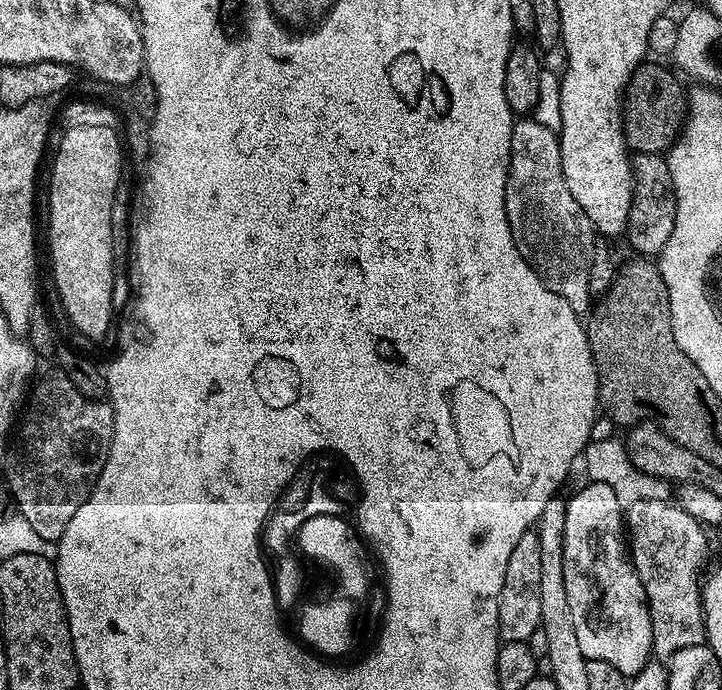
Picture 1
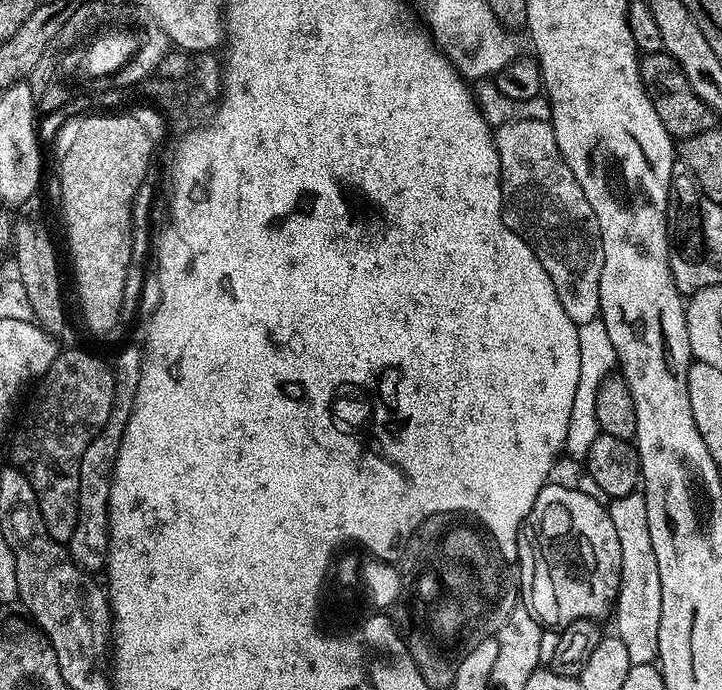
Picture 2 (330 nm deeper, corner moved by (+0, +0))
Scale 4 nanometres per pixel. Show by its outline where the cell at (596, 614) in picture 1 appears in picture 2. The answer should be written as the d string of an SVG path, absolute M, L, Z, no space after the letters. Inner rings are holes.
M549 482L536 495L526 528L532 531L532 577L529 582L531 614L548 630L563 630L579 620L603 621L603 616L613 611L622 570L622 546L618 542L614 522L610 522L607 507L603 503L600 505L588 492Z

